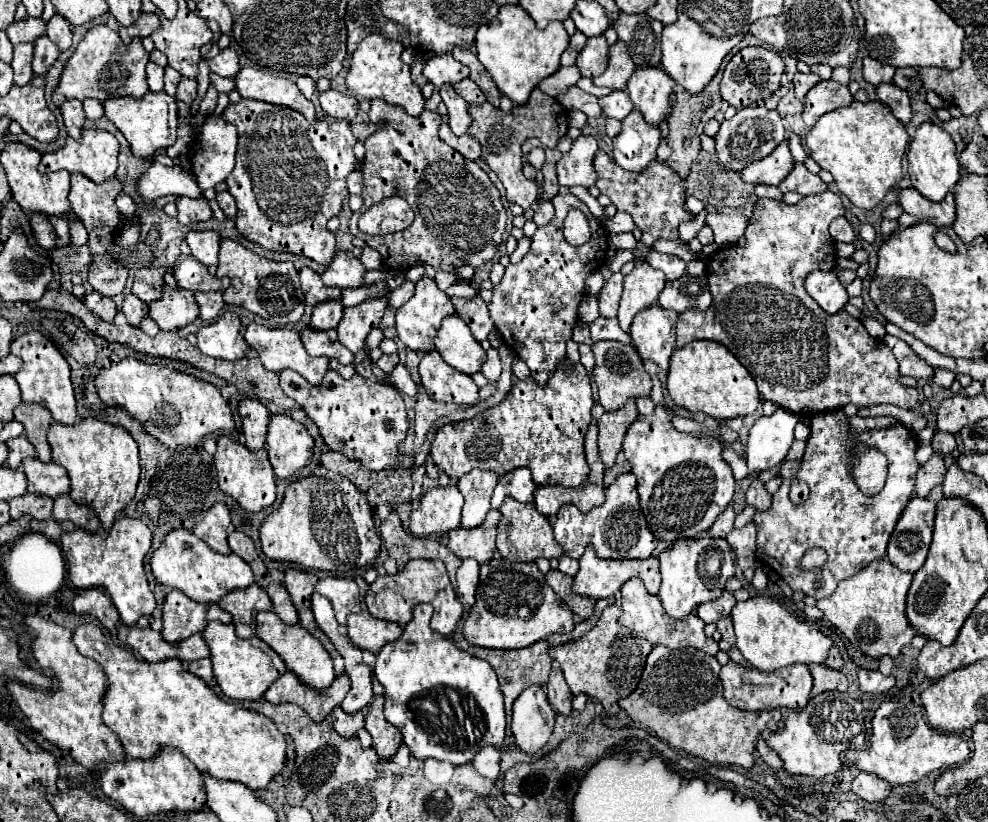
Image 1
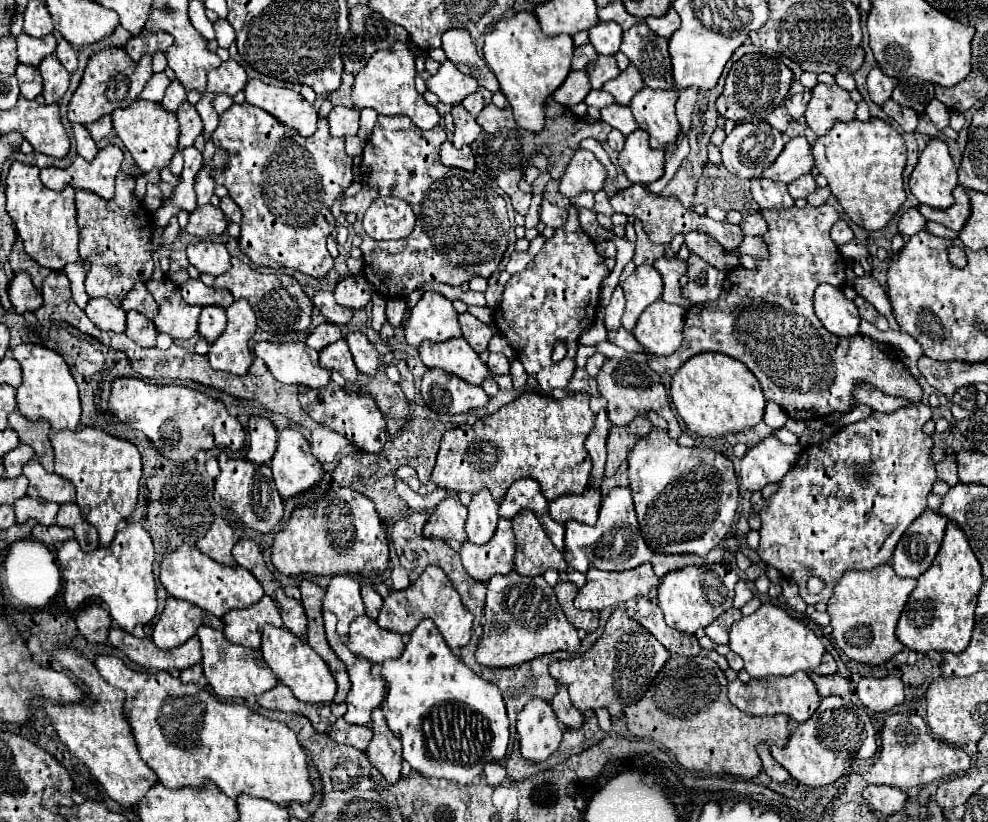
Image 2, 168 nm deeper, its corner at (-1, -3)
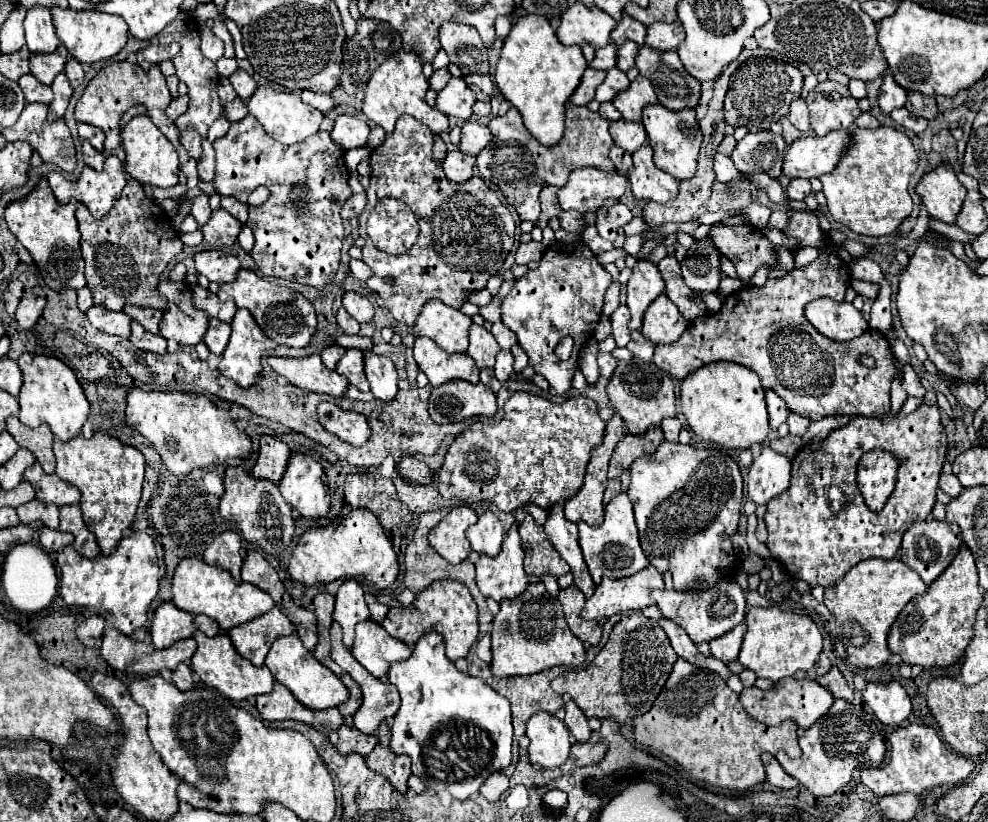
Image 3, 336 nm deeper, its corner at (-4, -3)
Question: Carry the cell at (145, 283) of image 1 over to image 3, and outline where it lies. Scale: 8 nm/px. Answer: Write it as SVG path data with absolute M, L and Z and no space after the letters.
M124 307L124 313L128 317L132 317L134 321L138 321L146 331L158 333L158 323L162 319L162 311L144 309L144 307Z

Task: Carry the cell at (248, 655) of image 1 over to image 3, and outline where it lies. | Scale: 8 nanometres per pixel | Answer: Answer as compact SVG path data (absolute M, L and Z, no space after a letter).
M202 631L194 633L192 639L196 641L198 649L192 657L192 671L200 677L200 683L206 685L206 687L212 687L212 689L218 689L222 695L226 695L228 699L232 701L242 701L242 699L248 699L248 697L254 697L254 695L260 695L260 693L268 693L272 691L274 687L274 679L272 679L272 673L268 671L266 665L262 667L254 667L252 663L248 663L244 657L240 657L230 641L228 635L224 633L218 633L216 637L206 637Z

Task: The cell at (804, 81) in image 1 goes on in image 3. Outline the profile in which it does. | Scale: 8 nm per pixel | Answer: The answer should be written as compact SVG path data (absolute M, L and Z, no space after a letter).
M796 99L790 107L790 113L788 113L788 121L800 129L800 131L810 131L810 121L808 121L808 107L804 103L804 99Z

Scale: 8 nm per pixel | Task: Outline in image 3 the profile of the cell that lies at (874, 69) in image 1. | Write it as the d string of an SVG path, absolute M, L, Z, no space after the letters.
M888 73L884 77L884 83L882 83L882 89L880 89L880 97L878 97L878 103L880 103L880 109L890 115L894 109L900 109L906 105L906 97L908 93L892 79L892 75Z

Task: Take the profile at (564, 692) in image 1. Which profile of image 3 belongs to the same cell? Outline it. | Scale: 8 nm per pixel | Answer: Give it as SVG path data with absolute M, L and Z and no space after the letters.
M568 701L568 703L564 705L564 709L566 709L566 719L564 719L564 723L566 723L568 731L570 731L572 735L578 735L576 741L586 743L586 741L590 739L590 733L592 733L590 725L588 725L588 719L586 719L584 713L576 707L576 703L572 703L572 701Z

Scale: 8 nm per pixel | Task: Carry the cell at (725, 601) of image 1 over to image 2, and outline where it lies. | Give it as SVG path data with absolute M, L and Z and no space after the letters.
M731 608L717 617L711 625L705 627L705 633L711 641L715 643L727 643L729 641L729 631L732 624L742 618L739 609Z

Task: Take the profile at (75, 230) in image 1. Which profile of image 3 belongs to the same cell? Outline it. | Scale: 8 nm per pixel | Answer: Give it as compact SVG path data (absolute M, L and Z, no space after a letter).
M42 179L26 199L10 203L6 211L6 223L10 231L30 251L34 263L40 269L44 283L54 291L62 291L62 289L78 291L86 287L84 259L80 253L80 231L74 217L74 207L76 207L76 201L70 201L66 205L56 203L48 187L48 181Z

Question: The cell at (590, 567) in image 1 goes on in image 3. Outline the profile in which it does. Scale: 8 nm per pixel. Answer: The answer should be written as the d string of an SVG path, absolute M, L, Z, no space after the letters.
M652 565L628 579L604 579L580 615L584 619L602 621L626 611L640 611L652 605L652 589L664 589L664 579Z

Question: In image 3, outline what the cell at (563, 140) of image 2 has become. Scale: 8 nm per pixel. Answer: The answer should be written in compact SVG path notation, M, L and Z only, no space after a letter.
M568 103L566 107L566 131L564 139L556 147L542 147L522 125L522 115L512 107L504 117L492 119L488 123L494 139L492 143L478 155L476 167L482 175L482 179L492 181L500 187L504 197L510 205L518 211L520 221L536 221L540 215L540 201L538 195L542 191L542 185L556 185L562 187L568 179L568 175L574 169L580 167L594 167L606 173L614 173L612 161L608 157L608 151L612 147L612 137L608 133L608 121L600 119L598 113L590 111L588 107L578 107L574 103Z

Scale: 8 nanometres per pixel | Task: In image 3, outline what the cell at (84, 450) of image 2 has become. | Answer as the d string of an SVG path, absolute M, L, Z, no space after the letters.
M96 433L92 439L74 437L68 443L54 443L54 455L58 459L56 475L62 481L78 487L84 523L96 535L102 555L110 555L122 539L122 531L132 525L142 497L142 453L130 445L120 443L116 437Z

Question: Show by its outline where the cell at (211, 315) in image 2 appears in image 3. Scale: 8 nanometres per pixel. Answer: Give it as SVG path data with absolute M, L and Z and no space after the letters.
M210 319L210 327L208 327L206 335L204 335L204 343L208 345L210 353L222 355L226 345L228 345L228 337L230 337L230 325L220 323L218 319Z

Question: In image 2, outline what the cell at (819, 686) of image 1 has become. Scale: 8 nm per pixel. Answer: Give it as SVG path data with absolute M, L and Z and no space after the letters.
M809 673L811 681L815 683L817 691L821 697L829 697L829 695L841 695L847 697L849 695L849 681L841 675L819 675L819 673Z

